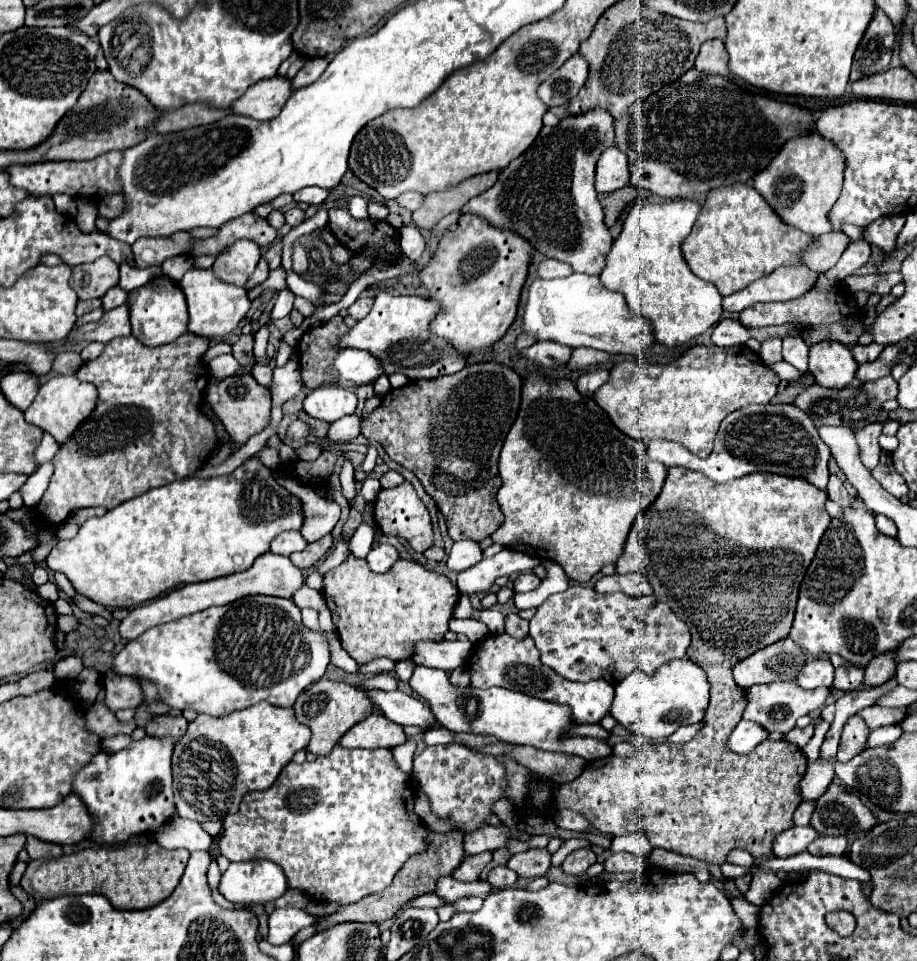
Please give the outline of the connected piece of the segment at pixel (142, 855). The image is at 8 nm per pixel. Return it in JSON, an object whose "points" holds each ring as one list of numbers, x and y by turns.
{"points":[[156,842,138,846,108,846,85,848,60,858,32,860,20,880,20,886,36,900,58,898,64,894,102,894,120,910,142,910,166,900,178,886,190,852,164,850]]}

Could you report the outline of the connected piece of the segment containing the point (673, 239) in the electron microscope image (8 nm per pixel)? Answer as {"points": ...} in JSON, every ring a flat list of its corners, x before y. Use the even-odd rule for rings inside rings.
{"points":[[672,200,664,204,634,204,620,236,608,254,602,284,626,296,632,312,652,320,656,340,668,348,680,346,720,322,722,294,712,282,698,278,686,264,680,244,690,234,702,204,698,200]]}

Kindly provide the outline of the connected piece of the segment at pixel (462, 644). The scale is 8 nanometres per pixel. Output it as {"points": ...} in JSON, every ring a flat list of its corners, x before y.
{"points":[[440,640,440,642,418,642,412,654,412,662,428,668,440,668,446,672,452,672,456,668,462,668,472,652,470,640]]}

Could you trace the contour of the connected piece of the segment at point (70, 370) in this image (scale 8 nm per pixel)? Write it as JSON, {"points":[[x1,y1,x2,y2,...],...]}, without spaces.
{"points":[[68,351,60,353,53,362,52,370,63,375,75,374,83,361,79,353]]}

